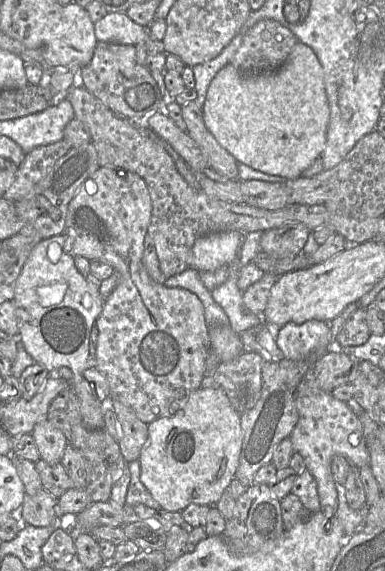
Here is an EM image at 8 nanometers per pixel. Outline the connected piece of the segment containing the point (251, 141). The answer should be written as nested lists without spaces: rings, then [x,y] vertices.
[[[301,42],[273,72],[242,74],[227,64],[212,79],[203,105],[206,128],[238,163],[286,180],[298,178],[321,157],[329,118],[323,68],[313,49]]]

